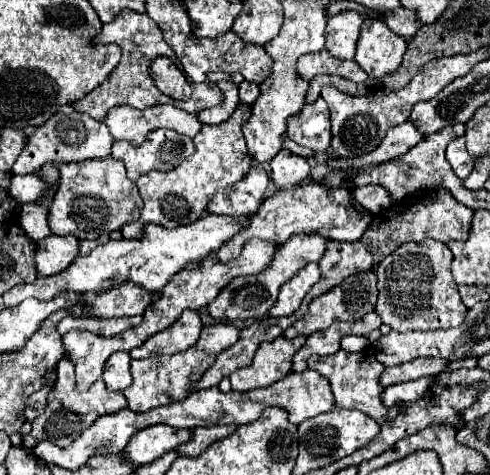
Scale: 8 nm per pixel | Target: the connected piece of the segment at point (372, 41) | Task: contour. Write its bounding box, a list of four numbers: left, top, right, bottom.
[356,19,406,77]

